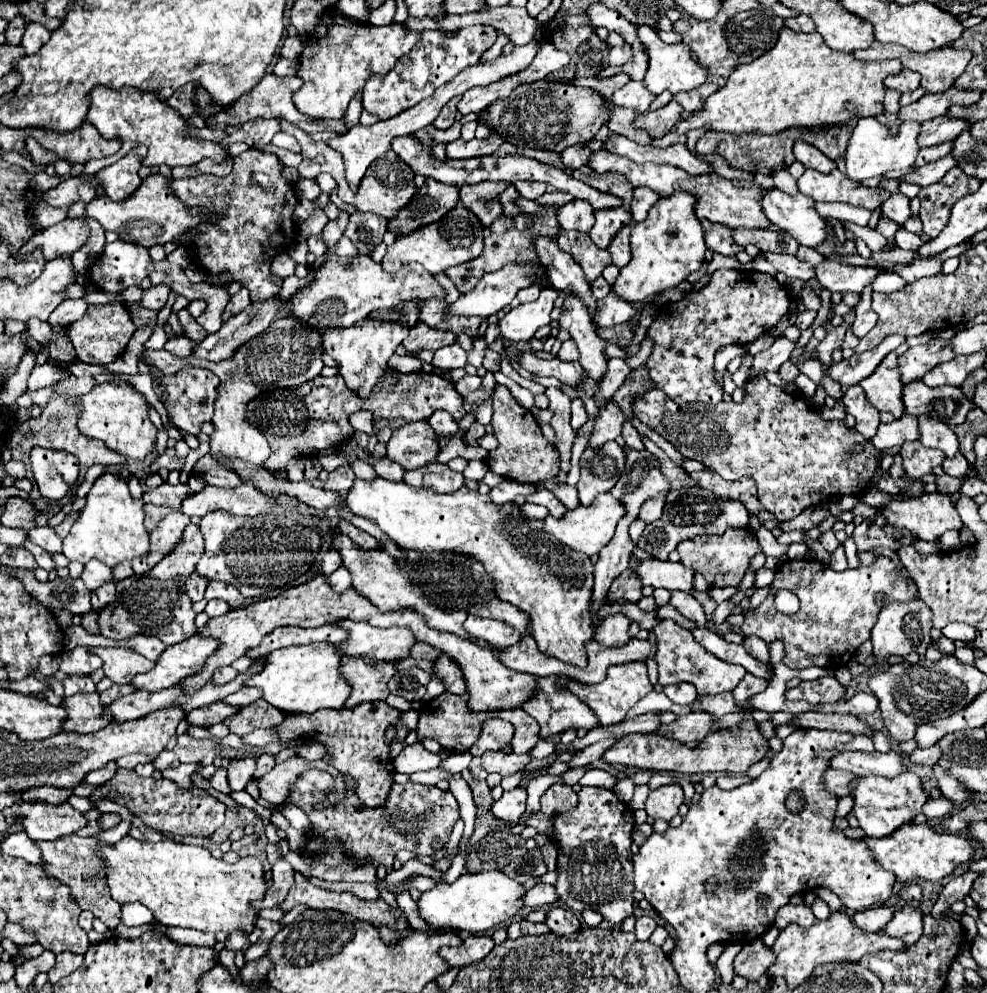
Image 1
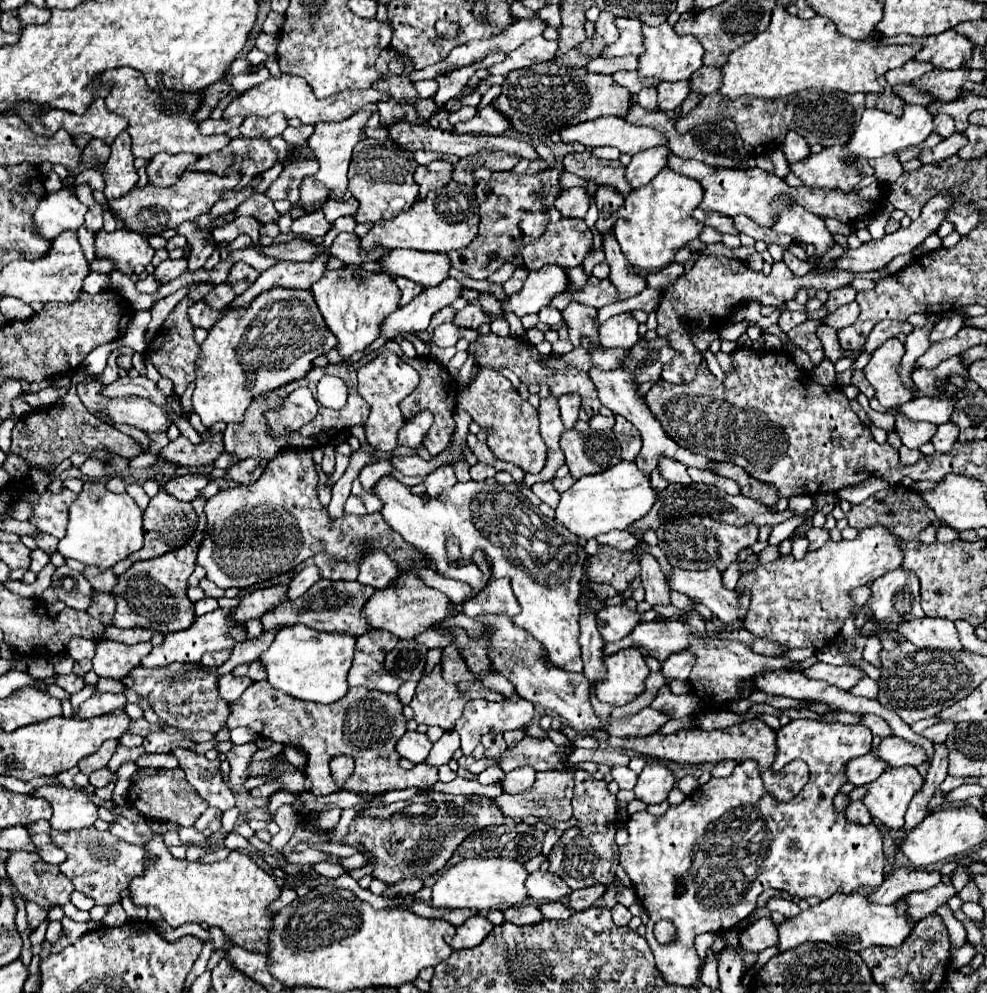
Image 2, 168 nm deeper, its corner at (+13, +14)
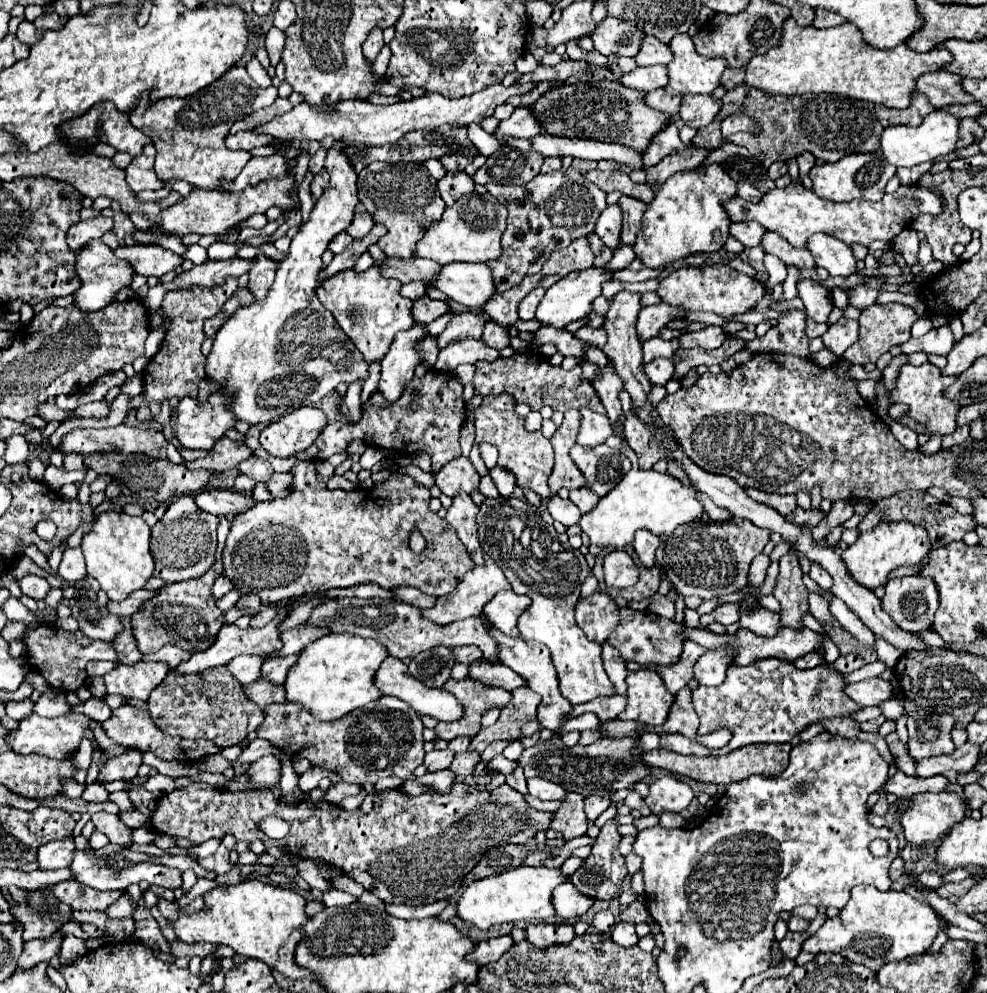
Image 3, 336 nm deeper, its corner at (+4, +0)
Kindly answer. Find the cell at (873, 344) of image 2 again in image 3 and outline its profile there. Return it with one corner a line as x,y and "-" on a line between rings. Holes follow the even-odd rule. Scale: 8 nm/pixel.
942,325
940,329
932,329
928,331
924,337
910,337
906,343
900,345
902,353
936,353
936,355
948,355
952,351
952,347
956,345
956,337
950,329
950,325

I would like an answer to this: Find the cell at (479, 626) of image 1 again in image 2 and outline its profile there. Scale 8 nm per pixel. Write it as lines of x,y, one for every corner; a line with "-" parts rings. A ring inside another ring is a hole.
497,579
491,581
485,591
477,593
473,601
463,603
461,613
465,613
467,617
507,615
513,619
519,613
519,603
511,591
509,579

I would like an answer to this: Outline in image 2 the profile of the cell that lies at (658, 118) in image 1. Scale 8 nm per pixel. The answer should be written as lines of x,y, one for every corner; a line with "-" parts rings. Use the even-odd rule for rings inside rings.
677,81
673,85
659,83
657,85
657,109
659,111
673,111
677,105
683,103
683,99
689,95
689,83

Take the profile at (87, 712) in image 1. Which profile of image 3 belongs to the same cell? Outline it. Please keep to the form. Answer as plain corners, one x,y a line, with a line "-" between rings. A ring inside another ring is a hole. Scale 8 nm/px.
124,705
124,707
118,707
116,711
112,711
112,717
106,723
102,723
102,729
118,745
136,747
140,751
152,751
156,757
160,757
164,761
198,763
206,755
220,753
220,747
214,747
214,743
208,741
208,739
182,739
182,737
172,737
172,735
160,731
156,727
156,723
152,721
152,717
150,717
148,711
138,709
138,707
132,707
132,705

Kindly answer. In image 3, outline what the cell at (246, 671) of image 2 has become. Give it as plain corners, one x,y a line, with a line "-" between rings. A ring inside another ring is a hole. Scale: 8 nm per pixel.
298,655
266,659
264,665
262,665
262,677
268,679
268,681
272,681
272,683
282,685
286,681
286,675
292,669
292,665
296,665
296,661
298,661

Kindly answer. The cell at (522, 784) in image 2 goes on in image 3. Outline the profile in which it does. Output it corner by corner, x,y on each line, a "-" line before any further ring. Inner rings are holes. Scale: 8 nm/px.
534,777
534,779
528,779
528,793
542,801
548,801
548,799
562,799
566,795
566,789
548,779

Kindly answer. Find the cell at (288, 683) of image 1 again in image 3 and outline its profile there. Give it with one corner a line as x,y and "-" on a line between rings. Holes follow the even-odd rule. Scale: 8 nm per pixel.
330,633
306,647
300,661
290,669
286,679
286,697
312,711
316,719
340,719
346,713
368,705
382,697
374,685
374,675
380,663
388,657
388,649
376,639
362,639
348,633

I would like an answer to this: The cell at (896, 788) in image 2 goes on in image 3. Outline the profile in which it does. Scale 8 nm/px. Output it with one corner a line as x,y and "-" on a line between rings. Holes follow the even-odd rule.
918,793
912,795
912,807
900,817
900,825
904,827
904,837
908,843
916,847
928,847
940,837
948,835
954,825
962,823
966,817
968,805
964,797
956,793

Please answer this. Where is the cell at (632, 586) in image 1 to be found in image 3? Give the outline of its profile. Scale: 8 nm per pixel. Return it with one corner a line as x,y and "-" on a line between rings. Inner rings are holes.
626,545
626,553
634,559
634,563
642,569
642,573
640,573
640,581
634,585
634,587
628,587
628,589
608,589
606,585
604,585
604,577
602,577
602,559
604,559
604,553
600,553
600,555
596,555
596,567
594,567
594,575
596,575
596,579
598,579
598,583
600,583
600,591
602,593
608,593
608,595
612,595
612,597
624,597
626,601
642,601
642,599
646,599
646,597
652,597
652,595
656,595
658,593
658,587
660,587
660,579
662,579
662,569
658,567
658,565
654,565
654,567
644,567
642,563
640,563
640,559
638,559
638,555
636,555
636,551
634,551
634,547
632,545

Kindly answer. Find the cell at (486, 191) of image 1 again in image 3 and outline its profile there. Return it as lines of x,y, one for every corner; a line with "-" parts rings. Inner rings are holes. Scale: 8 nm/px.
502,145
502,149
486,159
486,165
474,175
474,181
482,185
488,181
500,185
526,185
526,181
540,173
542,161
544,157
536,151
520,151

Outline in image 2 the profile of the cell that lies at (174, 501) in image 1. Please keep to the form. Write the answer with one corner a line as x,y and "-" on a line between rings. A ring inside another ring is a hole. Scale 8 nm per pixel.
183,475
183,477
167,479
163,489
167,491
167,495
177,497
179,501
193,501
207,483
209,483
209,479
205,479
201,475

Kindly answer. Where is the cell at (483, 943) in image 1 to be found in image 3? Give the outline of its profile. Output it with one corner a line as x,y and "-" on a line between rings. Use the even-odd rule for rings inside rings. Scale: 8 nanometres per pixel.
510,935
498,937
498,939
486,939
486,941
480,941
476,945
476,949
466,959
476,961
480,965
488,965
488,963
500,959
512,945
514,945
514,941
512,941

